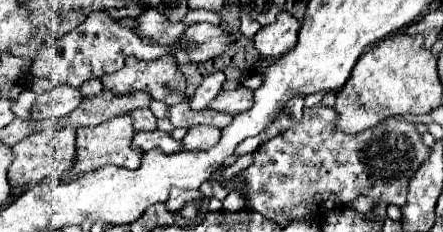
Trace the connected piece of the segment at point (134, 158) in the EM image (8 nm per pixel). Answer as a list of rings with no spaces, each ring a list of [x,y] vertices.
[[[129,115],[113,117],[113,121],[105,121],[95,127],[77,127],[77,163],[69,171],[67,179],[97,171],[105,165],[119,165],[119,167],[127,167],[127,169],[137,169],[143,153],[141,153],[141,149],[133,149],[133,145],[131,145],[133,135],[135,135],[135,127],[133,127],[133,119]]]

